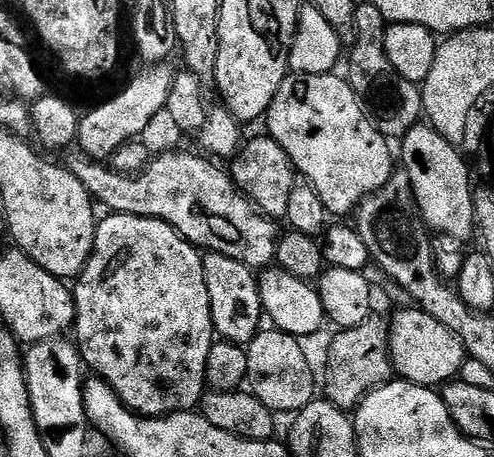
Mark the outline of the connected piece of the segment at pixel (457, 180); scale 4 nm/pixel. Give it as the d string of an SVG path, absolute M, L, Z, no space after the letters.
M419 123L413 129L409 129L406 136L401 138L400 145L400 165L412 183L414 201L418 205L422 220L426 222L426 228L435 234L443 233L446 237L455 237L458 241L468 240L476 233L476 222L475 190L470 189L467 158L459 153L453 143L444 139L444 135L440 135L426 123Z

